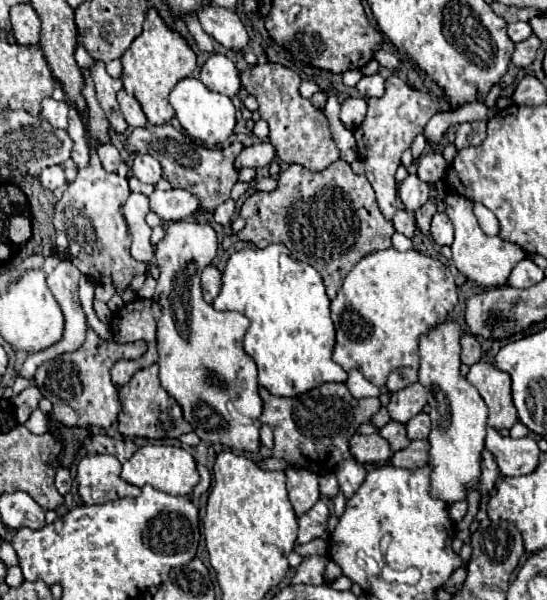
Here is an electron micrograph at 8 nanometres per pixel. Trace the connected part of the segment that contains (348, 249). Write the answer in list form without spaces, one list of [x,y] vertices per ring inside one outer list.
[[[340,159],[334,161],[334,165],[330,165],[330,169],[324,169],[322,173],[310,173],[302,165],[290,165],[288,167],[288,197],[278,197],[278,195],[282,195],[282,193],[278,193],[278,191],[252,193],[240,207],[240,217],[246,219],[246,227],[242,231],[238,231],[236,237],[240,241],[256,245],[258,249],[268,247],[270,243],[286,245],[290,249],[292,257],[312,265],[322,275],[326,293],[330,299],[336,297],[338,289],[344,283],[344,277],[362,257],[388,249],[392,245],[390,237],[394,233],[394,225],[382,217],[372,185],[368,183],[368,179],[364,175],[352,173],[350,165]]]

